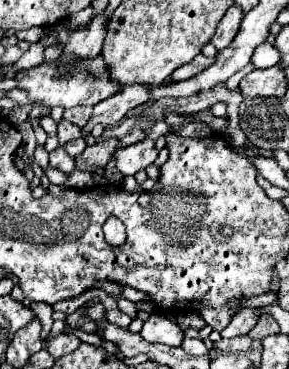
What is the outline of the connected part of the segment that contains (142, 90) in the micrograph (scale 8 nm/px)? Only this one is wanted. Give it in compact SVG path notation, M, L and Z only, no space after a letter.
M131 84L131 86L123 86L117 94L105 98L103 102L99 102L93 108L93 116L89 120L89 124L83 128L85 134L89 134L93 130L95 124L103 124L103 126L113 126L119 120L123 120L127 116L127 112L131 112L133 108L147 104L151 100L151 88L147 84Z

